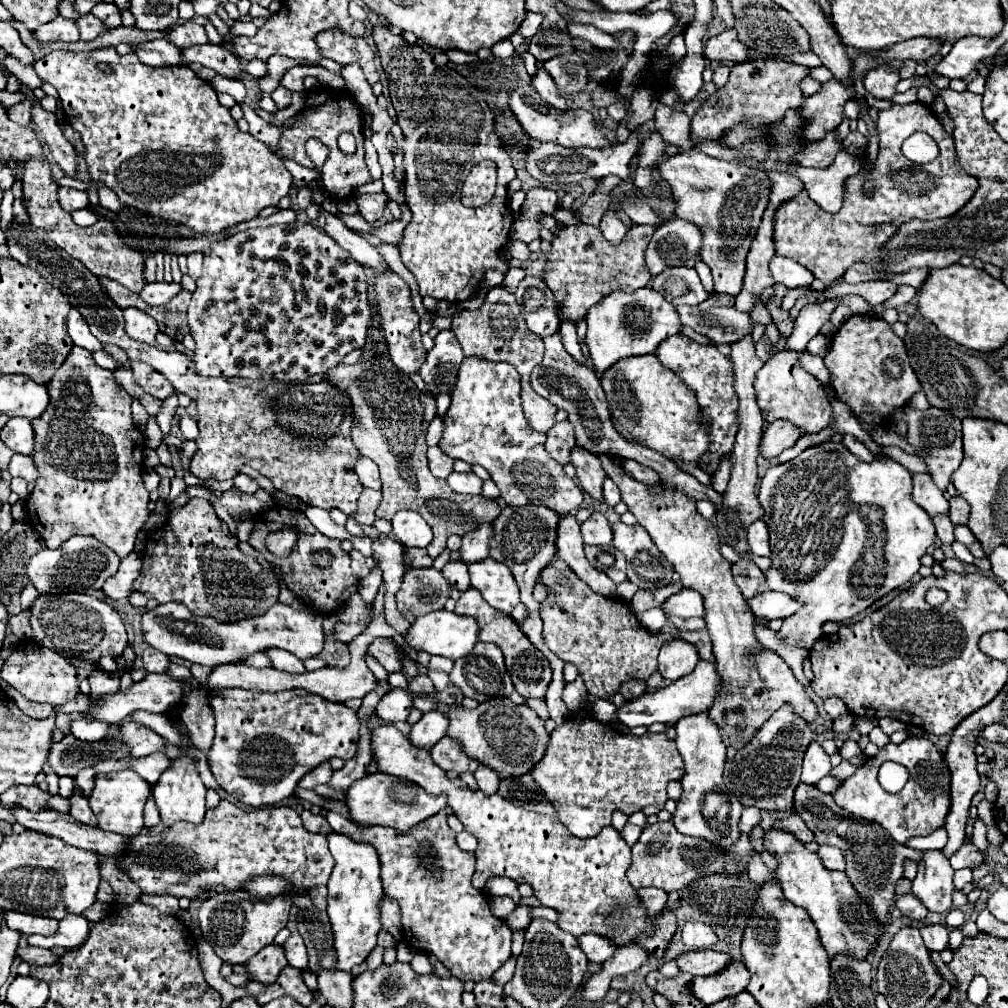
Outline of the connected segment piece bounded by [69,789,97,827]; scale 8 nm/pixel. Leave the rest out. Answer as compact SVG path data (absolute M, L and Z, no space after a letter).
M75 789L75 795L69 799L71 801L71 817L83 825L89 827L97 827L97 817L93 817L93 811L89 807L89 801L83 797L83 793L79 789Z

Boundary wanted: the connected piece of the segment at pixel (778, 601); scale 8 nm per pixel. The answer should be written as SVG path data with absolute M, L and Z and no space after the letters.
M775 591L759 593L757 597L749 599L747 605L755 619L785 619L791 617L801 607L799 601L793 601L789 599L789 595Z

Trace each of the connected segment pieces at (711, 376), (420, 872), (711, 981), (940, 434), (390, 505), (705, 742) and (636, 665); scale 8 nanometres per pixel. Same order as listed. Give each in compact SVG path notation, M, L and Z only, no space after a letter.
M673 335L673 337L665 339L655 349L655 355L663 363L663 367L671 369L697 397L701 415L709 423L709 449L701 457L699 467L705 473L713 475L719 469L721 459L733 451L735 435L739 431L739 419L737 419L739 399L733 389L733 383L735 383L733 363L731 363L731 359L721 355L715 345L699 345L693 339L683 337L683 335Z
M441 809L437 815L421 821L413 829L401 833L389 827L357 827L351 821L343 821L343 817L335 811L327 811L327 821L335 833L343 833L345 837L369 843L375 847L381 863L381 883L385 895L395 899L401 907L401 925L403 925L403 941L421 953L433 953L437 959L451 971L453 977L461 981L483 981L489 979L509 957L511 957L511 935L513 931L505 921L497 919L489 909L489 897L473 889L473 861L475 855L457 851L455 831L447 825L447 809Z
M733 961L725 973L717 977L697 977L691 985L691 991L697 999L703 1003L717 1003L725 997L733 997L741 991L745 991L749 983L749 971L745 969L743 963Z
M901 407L897 409L897 413L893 413L891 421L903 419L909 425L909 433L907 433L907 441L917 449L917 455L921 455L925 459L925 463L931 469L931 477L935 481L935 485L945 491L945 487L951 481L953 471L959 467L961 459L963 459L963 445L961 445L961 421L957 417L953 417L951 413L943 411L943 409L925 409L925 411L917 411L911 407Z
M367 359L355 365L335 365L327 379L343 389L353 401L357 421L353 425L353 441L361 455L377 463L383 481L383 499L375 511L377 519L391 521L401 509L419 513L433 529L435 539L429 543L429 557L437 557L445 549L451 533L463 537L475 531L481 523L491 523L501 513L501 507L481 495L459 495L449 489L447 481L431 475L427 465L425 433L435 417L435 399L423 395L415 383L401 377L391 361Z
M701 713L701 717L683 717L681 721L677 721L675 731L677 731L677 741L675 741L677 749L685 761L685 775L681 777L683 795L677 801L677 809L673 813L673 825L679 833L699 837L717 845L725 853L723 875L729 879L737 879L745 871L737 865L739 859L735 857L735 853L731 853L731 847L741 835L739 819L743 805L737 801L737 797L727 793L723 783L723 765L727 747L719 737L717 725L713 725L707 719L707 713Z
M553 559L539 573L537 581L545 585L549 593L549 597L541 603L545 643L557 657L579 669L579 675L591 695L609 699L619 693L619 687L625 681L645 681L657 671L659 649L675 639L673 633L661 631L659 635L651 635L645 627L641 627L625 601L619 597L601 597L593 593L591 587L585 585L561 559Z

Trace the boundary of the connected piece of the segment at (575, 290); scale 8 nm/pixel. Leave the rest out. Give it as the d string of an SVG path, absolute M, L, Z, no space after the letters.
M575 225L563 227L555 233L551 251L545 263L545 285L553 291L561 321L571 321L577 325L587 317L591 305L601 301L611 291L637 291L647 287L651 273L645 265L645 249L659 225L633 225L623 237L621 245L611 245L601 235L599 227Z

